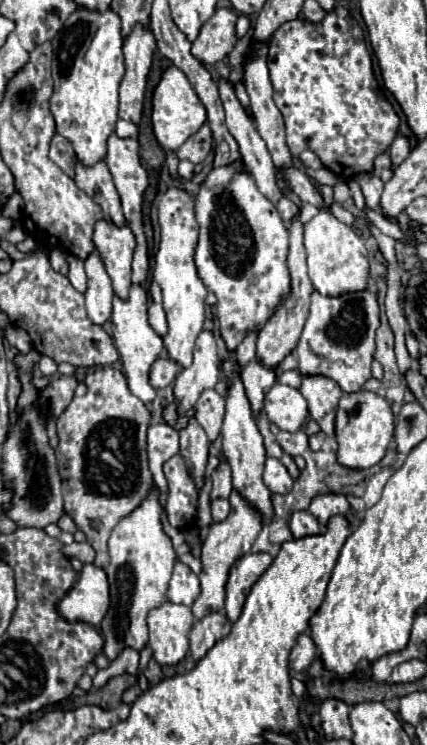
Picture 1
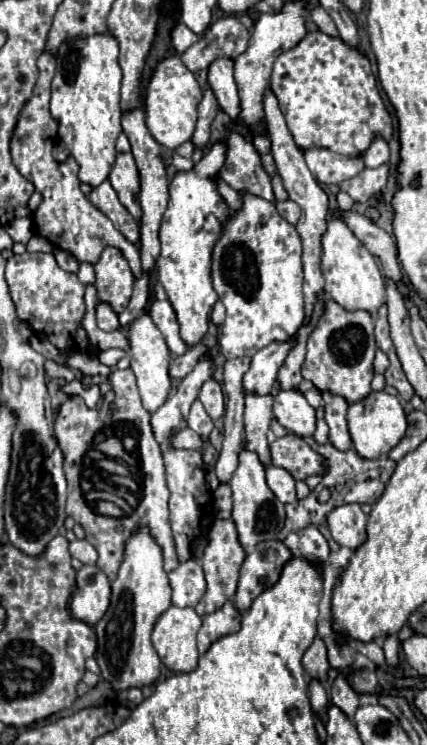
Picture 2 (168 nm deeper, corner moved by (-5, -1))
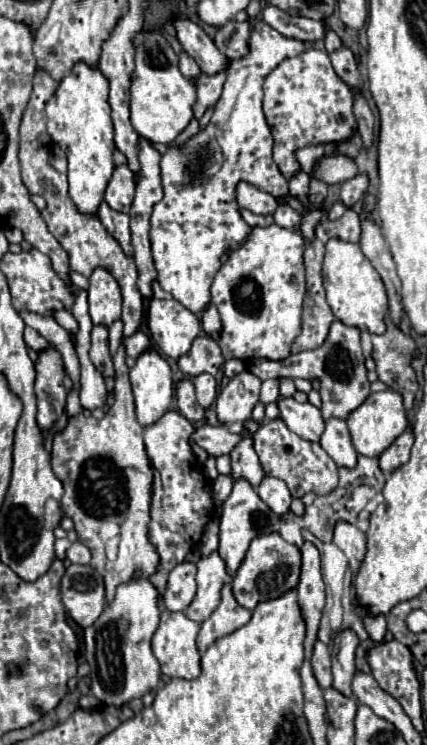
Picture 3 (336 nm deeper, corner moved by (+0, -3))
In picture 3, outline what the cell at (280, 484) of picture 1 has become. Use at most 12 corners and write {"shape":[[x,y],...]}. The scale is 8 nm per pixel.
{"shape":[[265,477],[257,495],[281,517],[291,493],[281,479]]}

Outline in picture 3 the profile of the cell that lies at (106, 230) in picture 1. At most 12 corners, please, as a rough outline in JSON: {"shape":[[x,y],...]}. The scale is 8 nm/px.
{"shape":[[101,267],[89,277],[93,325],[121,317],[117,281]]}

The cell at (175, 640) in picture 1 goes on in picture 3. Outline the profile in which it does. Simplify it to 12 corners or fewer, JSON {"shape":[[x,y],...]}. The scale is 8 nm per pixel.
{"shape":[[163,611],[153,653],[167,677],[195,679],[199,623]]}

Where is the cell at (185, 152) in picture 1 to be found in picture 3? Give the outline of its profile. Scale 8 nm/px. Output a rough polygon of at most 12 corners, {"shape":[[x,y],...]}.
{"shape":[[225,69],[215,75],[199,75],[195,117],[221,97]]}

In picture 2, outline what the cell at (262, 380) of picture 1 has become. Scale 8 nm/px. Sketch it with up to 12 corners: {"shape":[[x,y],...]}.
{"shape":[[246,395],[244,441],[272,463],[272,395]]}

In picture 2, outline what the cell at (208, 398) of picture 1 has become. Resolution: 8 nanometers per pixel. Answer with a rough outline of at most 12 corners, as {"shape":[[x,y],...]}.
{"shape":[[214,379],[198,399],[212,421],[224,415],[224,393]]}

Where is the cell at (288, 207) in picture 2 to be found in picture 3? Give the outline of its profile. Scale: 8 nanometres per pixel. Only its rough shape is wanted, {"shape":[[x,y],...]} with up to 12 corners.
{"shape":[[279,205],[273,217],[285,229],[293,229],[301,215],[289,205]]}

